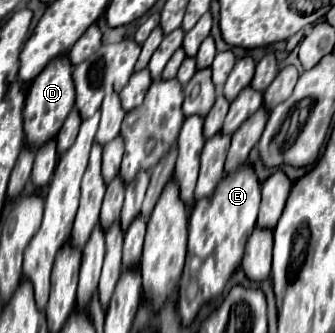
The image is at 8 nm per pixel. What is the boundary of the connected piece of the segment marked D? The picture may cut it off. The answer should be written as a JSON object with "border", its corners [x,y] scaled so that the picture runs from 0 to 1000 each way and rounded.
{"border":[[[200,165],[164,171],[99,237],[99,249],[87,261],[87,279],[81,279],[81,297],[75,297],[75,327],[69,327],[69,375],[75,375],[81,429],[99,447],[116,447],[128,429],[140,429],[146,417],[158,417],[170,405],[170,393],[182,387],[194,351],[206,345],[206,333],[224,309],[224,261],[218,261],[212,213],[218,213],[218,195],[212,195]]]}

